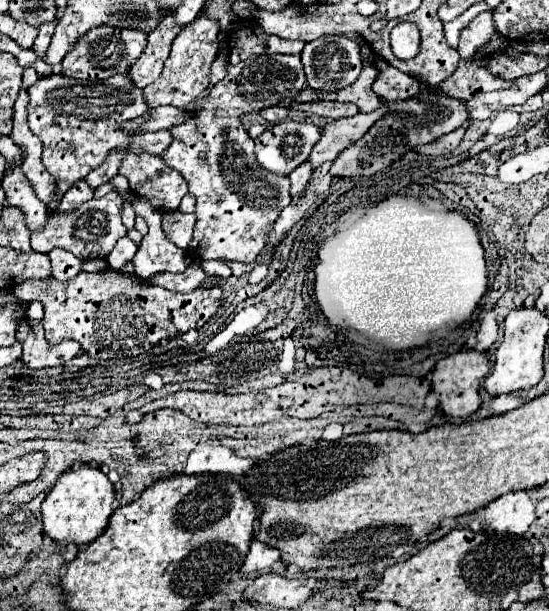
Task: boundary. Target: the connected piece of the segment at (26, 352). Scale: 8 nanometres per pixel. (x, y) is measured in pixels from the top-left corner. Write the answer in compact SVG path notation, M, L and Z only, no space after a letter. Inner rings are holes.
M23 319L17 325L17 341L23 345L23 363L31 369L43 369L53 365L63 365L81 353L77 341L63 341L59 345L49 345L43 335L41 321Z

